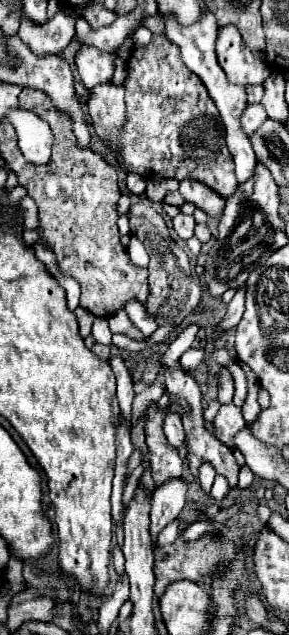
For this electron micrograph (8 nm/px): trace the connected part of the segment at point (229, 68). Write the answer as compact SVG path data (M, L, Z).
M232 24L220 28L216 52L218 62L228 76L228 82L232 84L238 86L262 84L272 74L272 70L262 60L258 60L250 48L244 48L238 28Z

